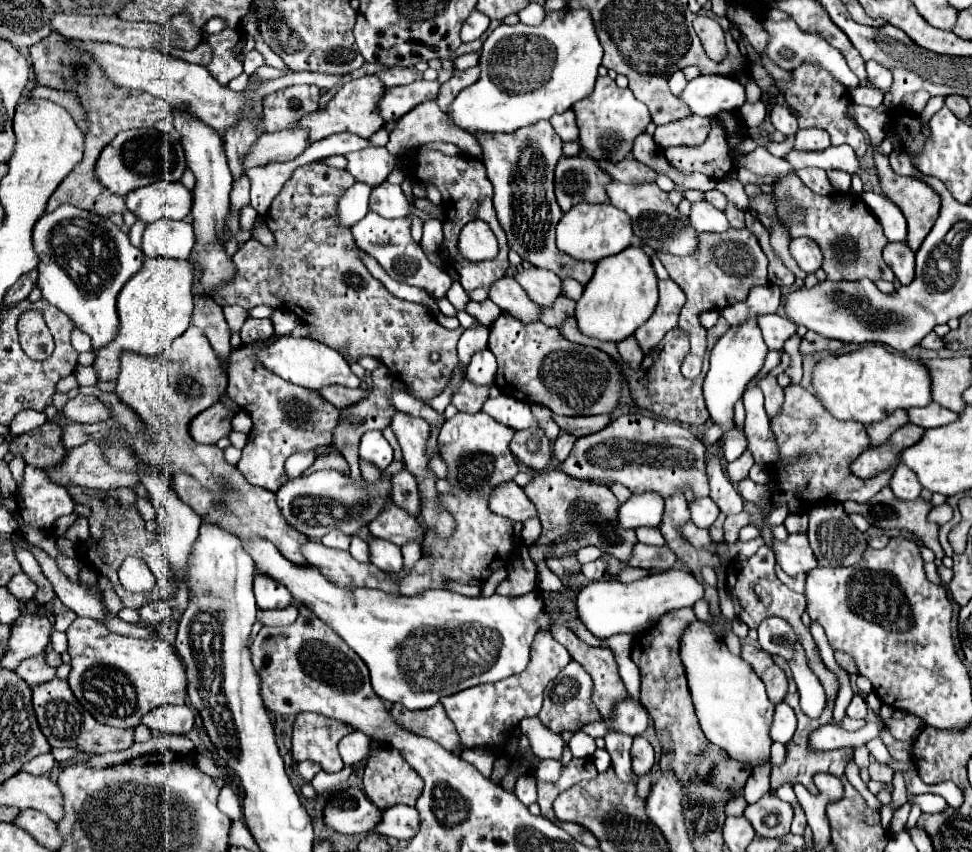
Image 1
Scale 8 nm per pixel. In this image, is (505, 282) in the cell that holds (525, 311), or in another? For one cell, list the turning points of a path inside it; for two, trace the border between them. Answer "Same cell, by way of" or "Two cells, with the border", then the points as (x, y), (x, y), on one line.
Same cell, by way of (514, 304)

